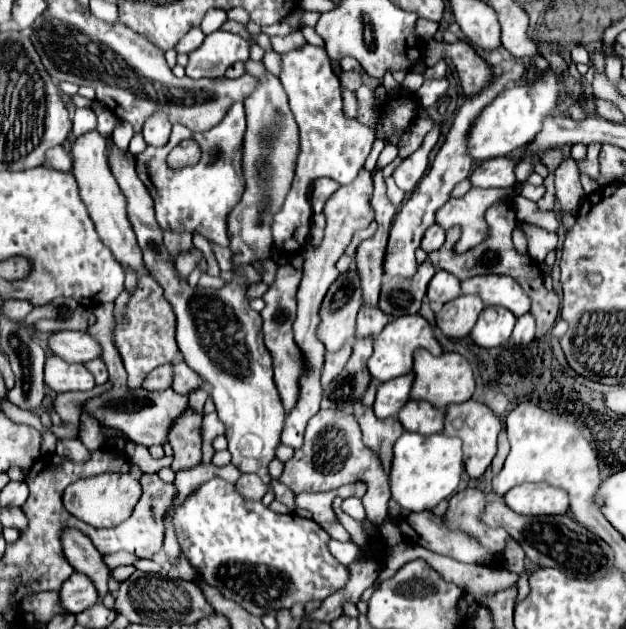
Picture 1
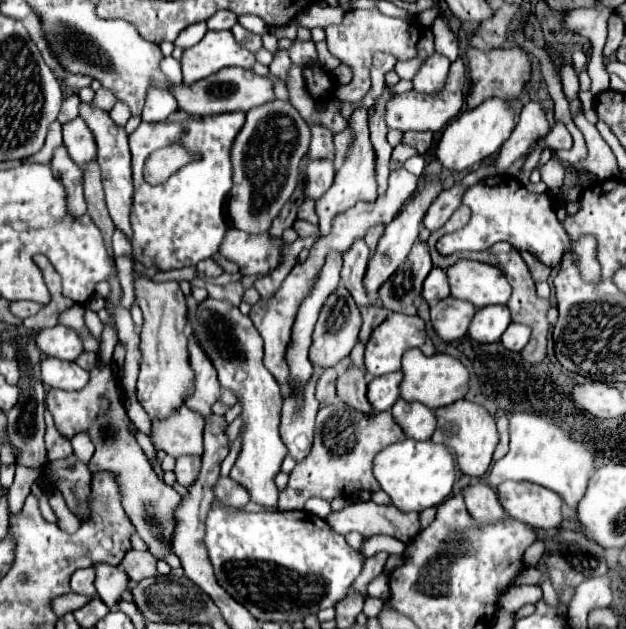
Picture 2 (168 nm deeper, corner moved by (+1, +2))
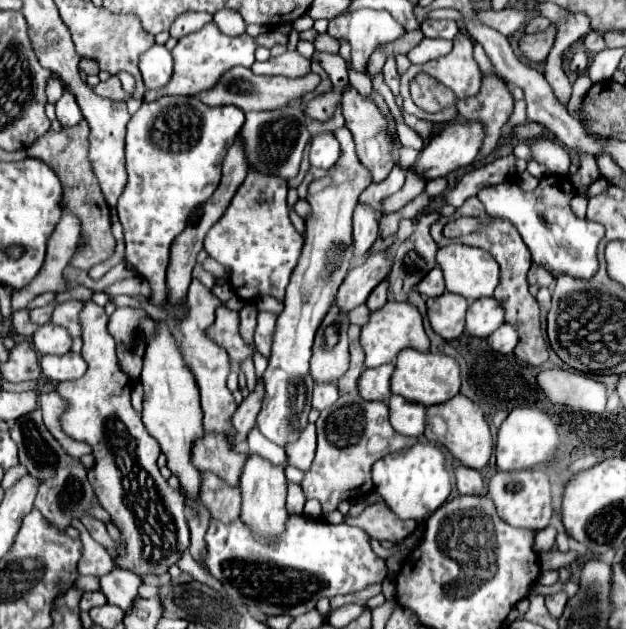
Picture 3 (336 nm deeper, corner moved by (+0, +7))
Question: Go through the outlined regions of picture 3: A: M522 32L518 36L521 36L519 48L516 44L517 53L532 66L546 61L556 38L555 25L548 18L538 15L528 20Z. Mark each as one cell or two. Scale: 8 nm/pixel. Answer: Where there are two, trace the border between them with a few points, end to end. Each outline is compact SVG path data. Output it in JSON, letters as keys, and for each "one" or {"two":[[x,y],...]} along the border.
{"A":{"two":[[551,24],[543,31],[541,30],[537,33],[523,33]]}}

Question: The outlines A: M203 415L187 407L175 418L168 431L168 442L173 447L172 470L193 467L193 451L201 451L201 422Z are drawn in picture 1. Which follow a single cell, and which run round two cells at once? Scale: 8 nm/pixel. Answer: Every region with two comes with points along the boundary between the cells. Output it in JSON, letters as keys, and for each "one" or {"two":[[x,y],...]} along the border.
{"A":"one"}

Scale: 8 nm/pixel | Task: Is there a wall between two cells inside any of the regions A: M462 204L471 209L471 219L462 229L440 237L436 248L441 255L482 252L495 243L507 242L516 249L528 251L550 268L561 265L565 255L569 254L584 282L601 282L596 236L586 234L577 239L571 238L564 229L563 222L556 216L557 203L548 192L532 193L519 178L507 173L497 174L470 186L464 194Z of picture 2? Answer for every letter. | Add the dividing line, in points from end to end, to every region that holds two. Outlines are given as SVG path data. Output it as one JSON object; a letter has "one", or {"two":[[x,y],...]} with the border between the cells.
{"A":"one"}

